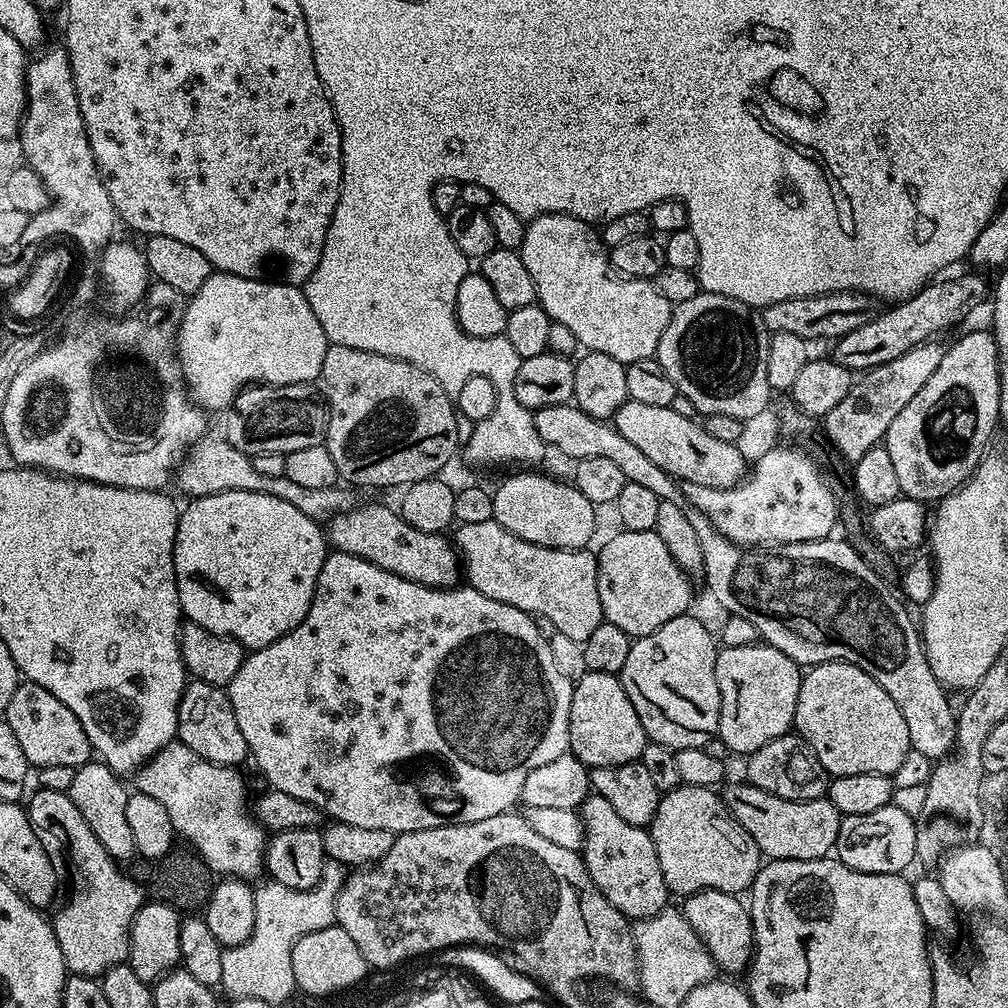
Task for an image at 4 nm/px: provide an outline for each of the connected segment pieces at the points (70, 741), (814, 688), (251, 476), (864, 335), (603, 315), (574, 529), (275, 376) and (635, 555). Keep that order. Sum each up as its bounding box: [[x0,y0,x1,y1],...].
[[2,682,93,769],[794,660,913,778],[174,438,354,522],[830,270,989,370],[518,212,674,366],[492,470,594,548],[176,271,328,413],[596,530,692,638]]

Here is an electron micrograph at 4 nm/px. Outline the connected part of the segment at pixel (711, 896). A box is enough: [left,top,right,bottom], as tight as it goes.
[682,890,752,973]

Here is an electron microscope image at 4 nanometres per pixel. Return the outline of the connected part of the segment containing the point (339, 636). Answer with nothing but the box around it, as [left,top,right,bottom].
[226,550,574,834]

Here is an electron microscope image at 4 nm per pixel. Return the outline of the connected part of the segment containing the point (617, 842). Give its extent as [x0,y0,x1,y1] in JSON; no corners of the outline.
[578,794,670,922]

